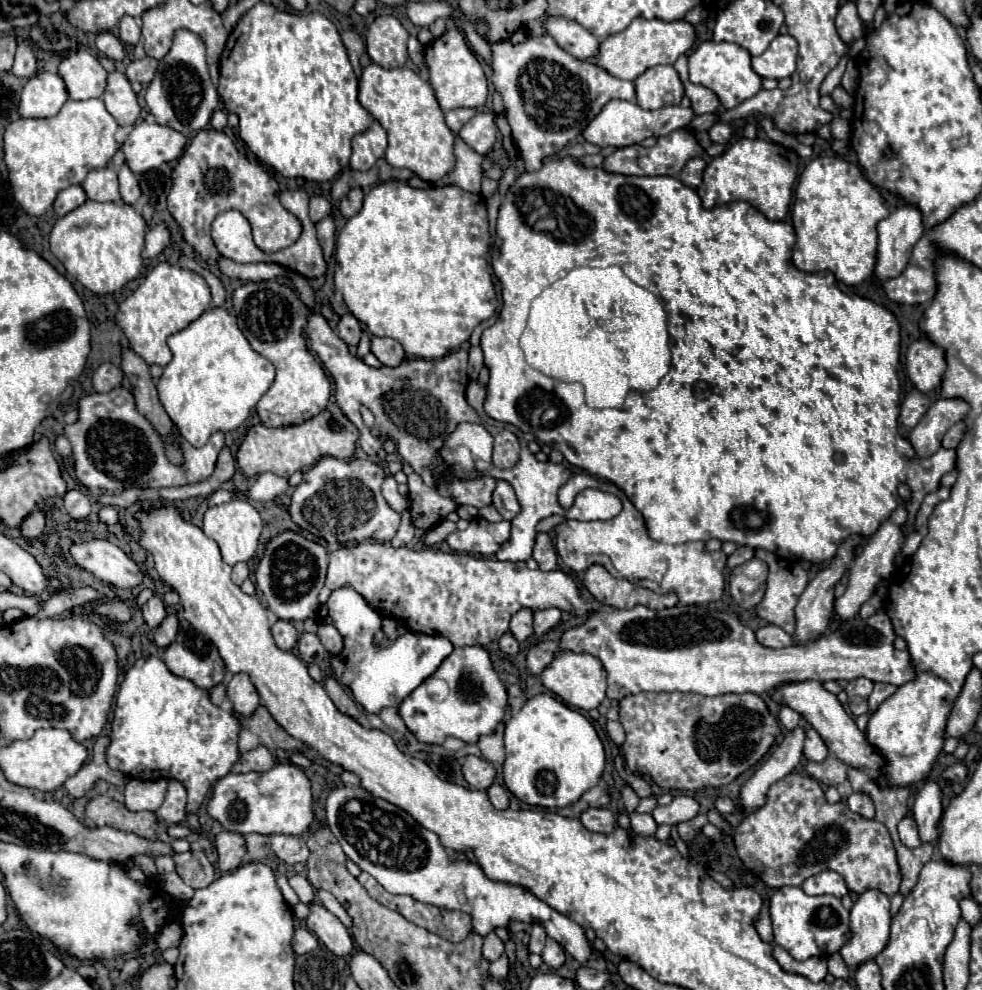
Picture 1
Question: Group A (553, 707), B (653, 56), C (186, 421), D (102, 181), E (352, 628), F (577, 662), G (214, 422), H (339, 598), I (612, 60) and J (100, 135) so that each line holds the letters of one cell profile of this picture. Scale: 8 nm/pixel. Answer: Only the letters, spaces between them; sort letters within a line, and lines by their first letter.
A
B I
C G
D
E H
F
J

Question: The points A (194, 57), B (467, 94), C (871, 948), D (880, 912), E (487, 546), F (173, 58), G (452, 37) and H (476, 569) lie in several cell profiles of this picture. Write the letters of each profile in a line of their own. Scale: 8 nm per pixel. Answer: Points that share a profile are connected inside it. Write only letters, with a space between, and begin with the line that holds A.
A F
B G
C D
E
H

